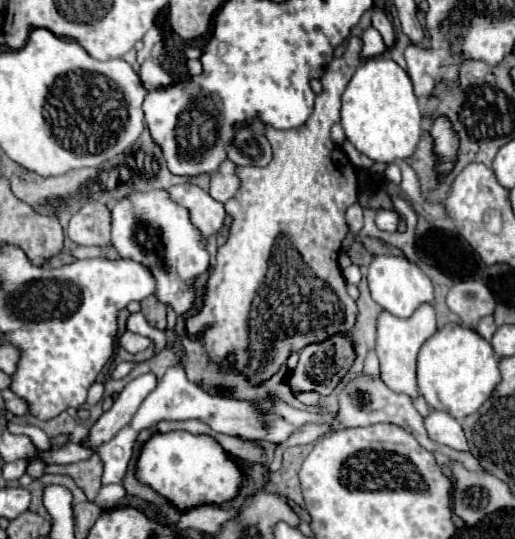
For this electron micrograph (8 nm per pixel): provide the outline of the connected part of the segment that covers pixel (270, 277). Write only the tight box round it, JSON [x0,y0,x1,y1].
[185,36,363,384]

